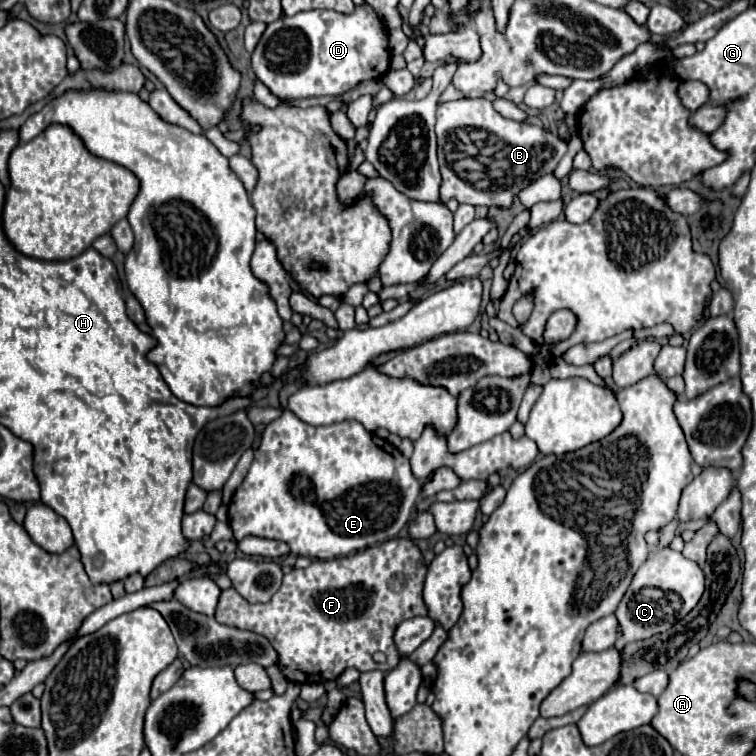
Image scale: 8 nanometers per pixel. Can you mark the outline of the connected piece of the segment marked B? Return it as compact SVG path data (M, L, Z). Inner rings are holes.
M457 100L437 108L437 142L441 164L441 200L457 198L473 206L501 206L509 208L519 190L555 170L567 144L541 126L515 122L503 118L493 110L491 102Z

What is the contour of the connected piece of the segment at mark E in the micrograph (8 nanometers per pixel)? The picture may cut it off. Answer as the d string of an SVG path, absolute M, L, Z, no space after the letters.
M283 410L277 420L267 424L247 478L229 502L229 524L237 542L245 536L273 538L287 542L295 556L333 560L395 538L415 512L419 492L421 482L413 478L409 460L387 440L369 434L359 422L311 426Z

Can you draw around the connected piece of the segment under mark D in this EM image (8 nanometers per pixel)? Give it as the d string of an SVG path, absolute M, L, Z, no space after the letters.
M361 4L351 14L307 10L295 16L281 16L267 24L251 62L255 76L275 96L321 98L341 96L365 80L381 80L389 70L391 54L383 20L369 4Z

